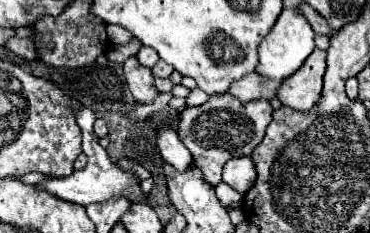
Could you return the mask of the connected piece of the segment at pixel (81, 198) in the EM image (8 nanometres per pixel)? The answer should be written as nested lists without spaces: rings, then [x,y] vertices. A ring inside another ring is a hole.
[[[81,108],[75,112],[77,116],[77,124],[83,132],[83,152],[87,154],[89,162],[83,170],[75,170],[71,176],[65,176],[65,178],[57,178],[57,176],[45,176],[39,184],[35,184],[39,190],[45,190],[65,202],[73,202],[73,204],[81,204],[81,206],[89,206],[93,202],[103,202],[115,194],[127,194],[133,198],[133,202],[143,202],[145,200],[145,194],[141,192],[139,186],[131,186],[131,178],[127,178],[127,172],[125,170],[119,170],[115,168],[111,162],[109,162],[109,156],[107,152],[99,146],[99,138],[93,130],[93,122],[95,122],[95,114],[89,110],[89,108]]]

